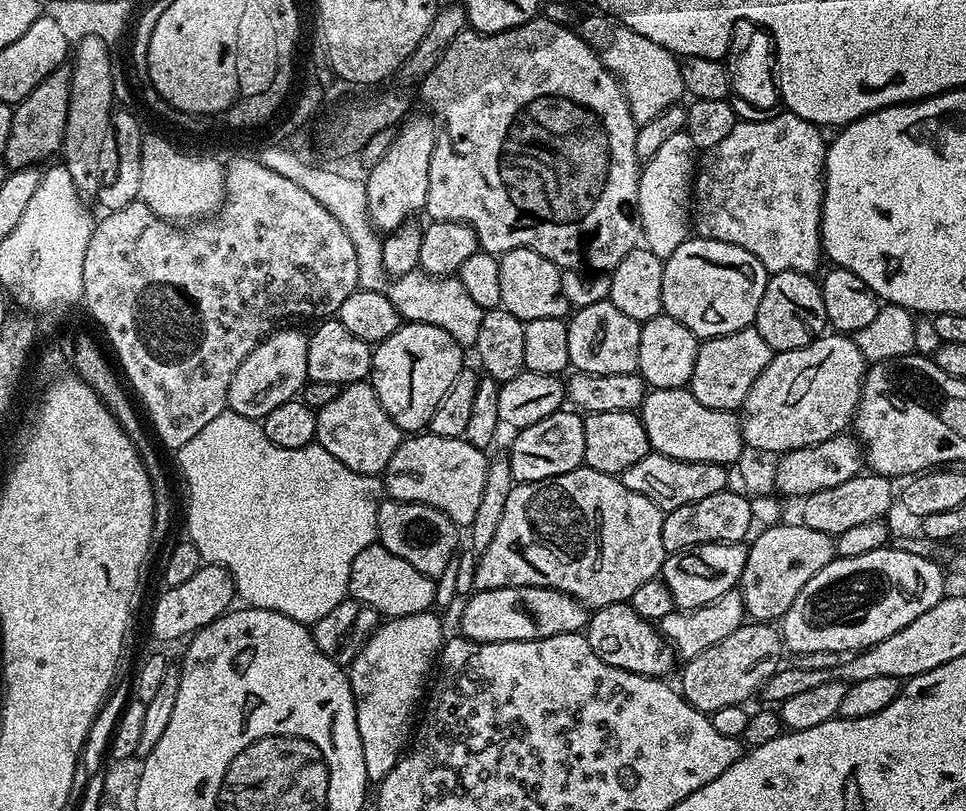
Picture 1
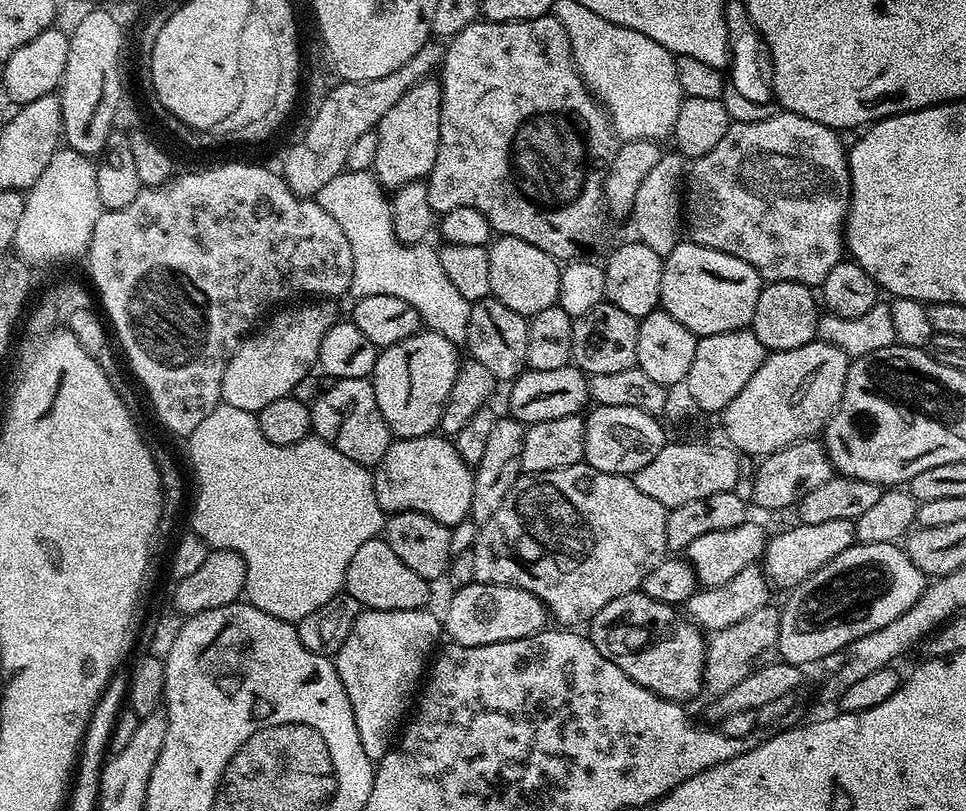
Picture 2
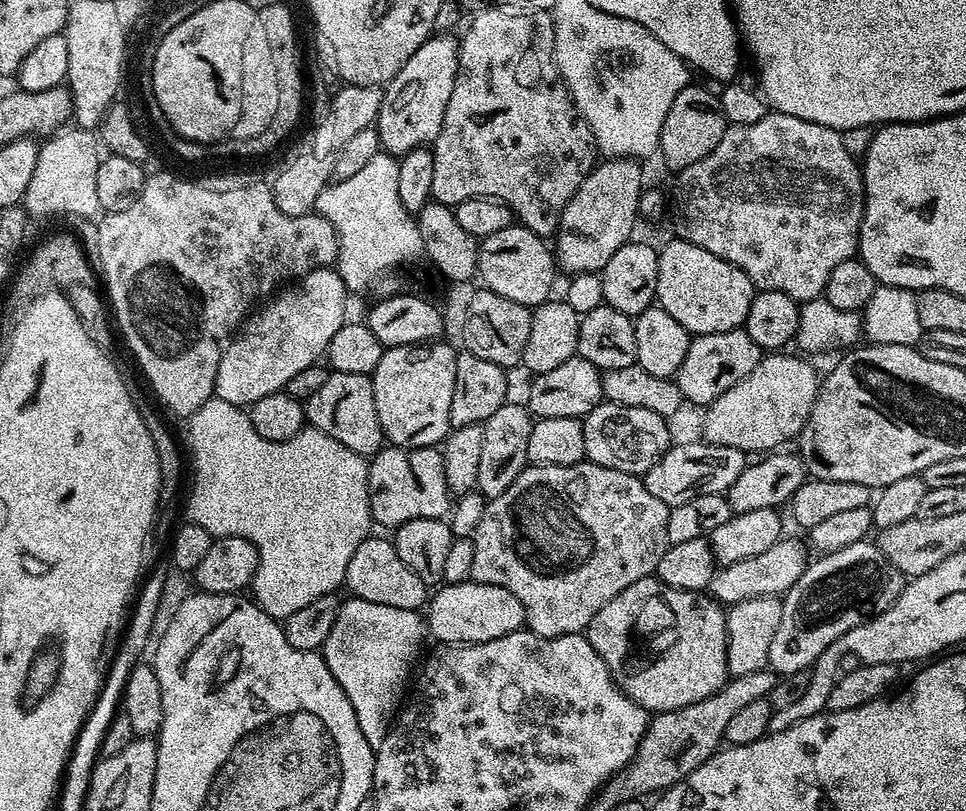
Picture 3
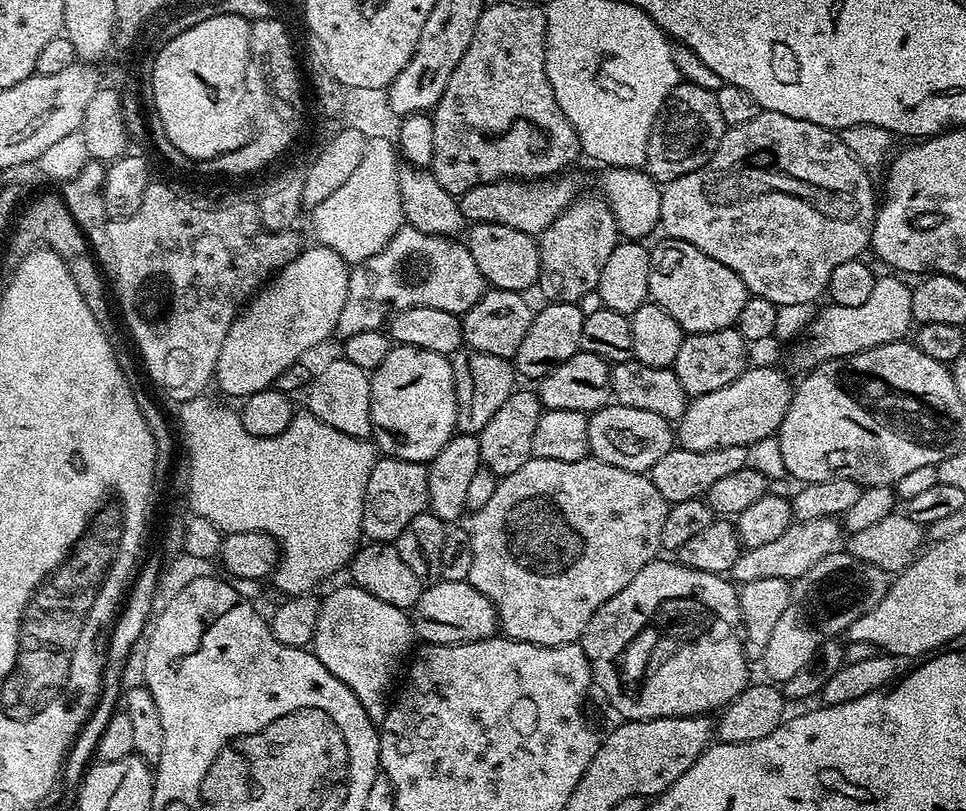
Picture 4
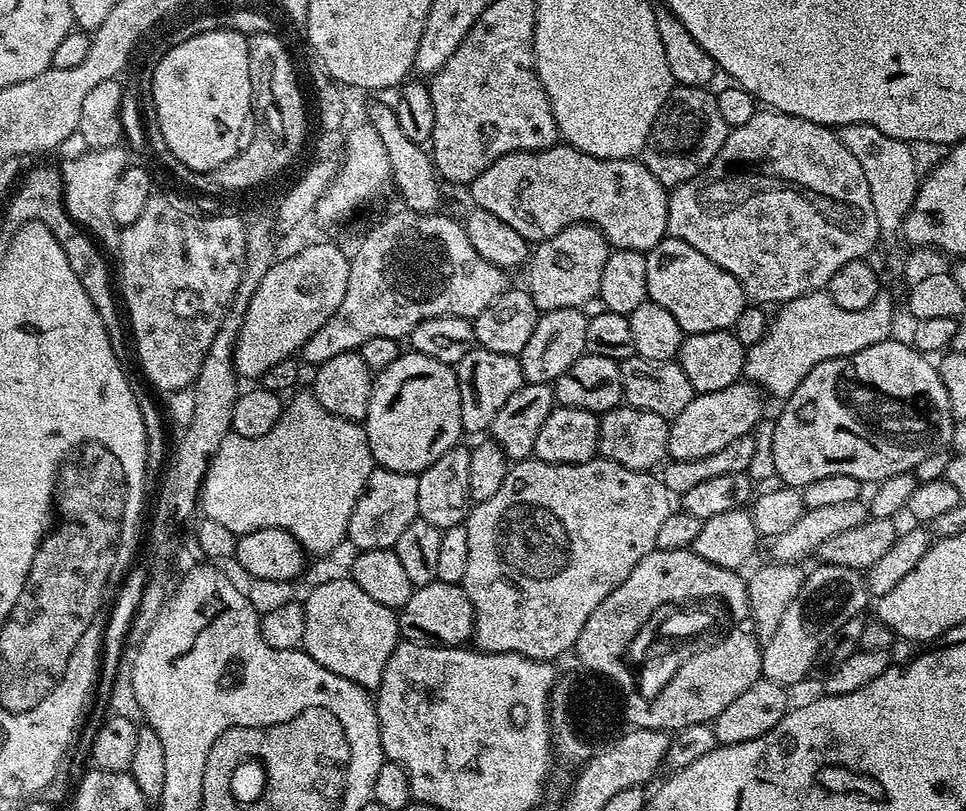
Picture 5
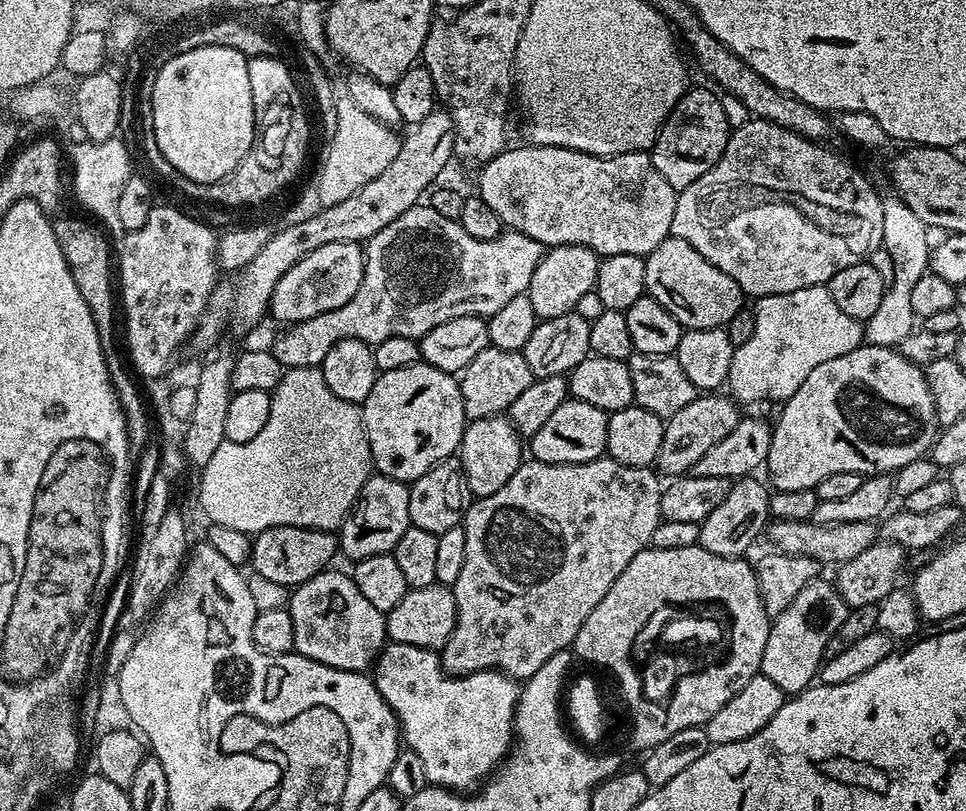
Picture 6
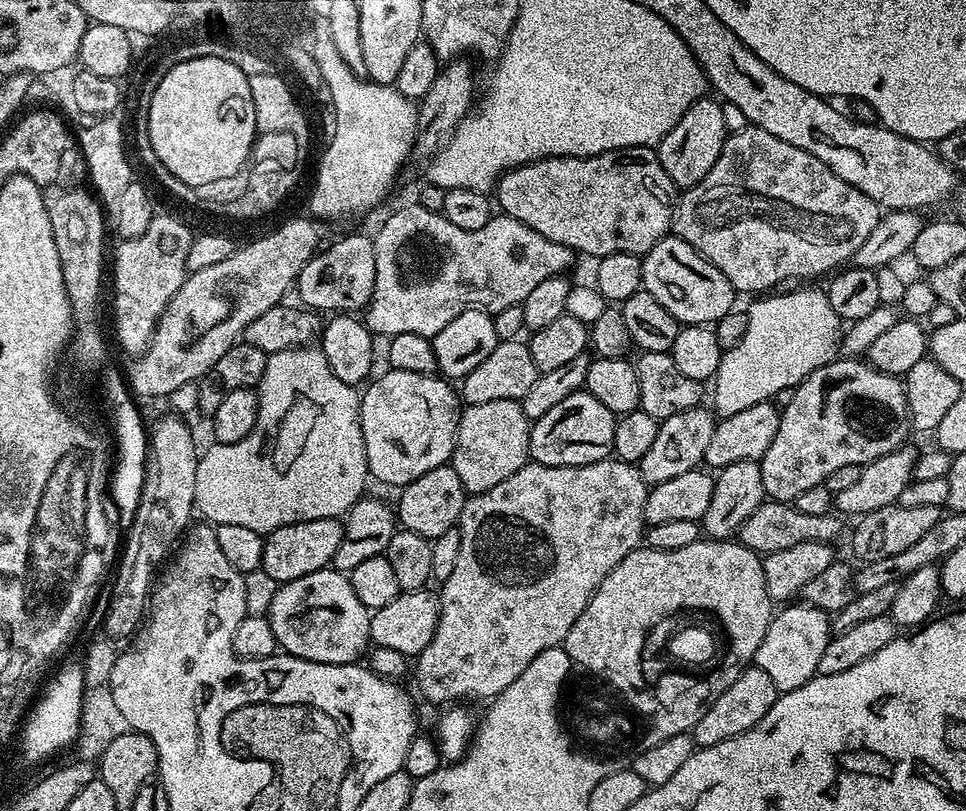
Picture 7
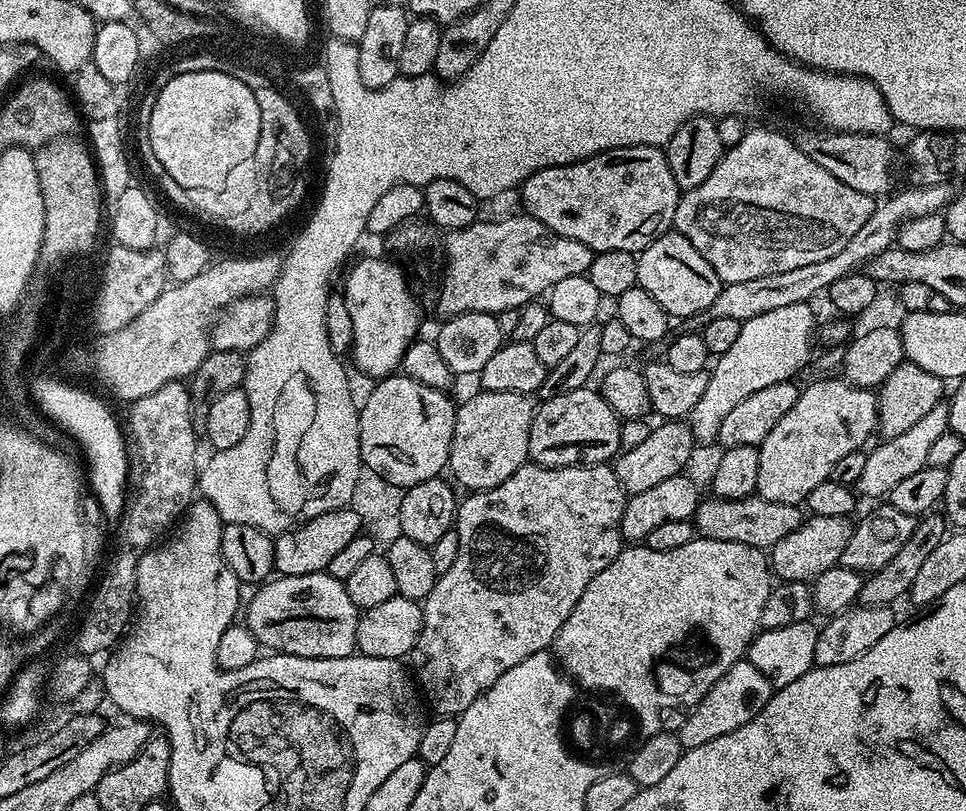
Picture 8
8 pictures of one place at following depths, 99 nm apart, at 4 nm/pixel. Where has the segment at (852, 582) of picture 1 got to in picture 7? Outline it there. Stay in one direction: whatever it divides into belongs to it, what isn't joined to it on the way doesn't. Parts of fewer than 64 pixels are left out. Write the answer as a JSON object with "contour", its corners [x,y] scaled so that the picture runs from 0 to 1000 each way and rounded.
{"contour":[[[820,742],[808,750],[812,751],[808,755],[806,751],[800,758],[793,777],[793,787],[789,787],[789,797],[785,797],[781,815],[782,822],[793,826],[804,855],[822,851],[846,832],[847,816],[851,806],[855,806],[855,797],[862,783],[856,753],[833,742]]]}

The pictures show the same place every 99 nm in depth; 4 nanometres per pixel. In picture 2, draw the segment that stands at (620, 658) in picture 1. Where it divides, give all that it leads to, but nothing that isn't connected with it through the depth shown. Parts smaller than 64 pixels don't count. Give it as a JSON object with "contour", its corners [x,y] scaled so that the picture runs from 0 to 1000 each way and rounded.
{"contour":[[[659,727],[652,732],[644,732],[644,737],[636,737],[636,742],[630,742],[627,747],[623,747],[623,752],[619,752],[619,757],[615,757],[615,762],[608,771],[607,783],[613,794],[627,811],[633,809],[644,809],[647,816],[659,814],[665,801],[665,797],[677,799],[681,794],[689,794],[692,789],[696,789],[696,804],[692,804],[692,809],[696,809],[695,819],[698,819],[702,826],[689,829],[686,825],[678,827],[676,835],[681,841],[675,838],[670,842],[671,850],[680,853],[686,863],[698,863],[701,866],[712,866],[715,858],[726,857],[727,835],[729,832],[729,800],[731,798],[731,784],[726,776],[716,768],[715,763],[704,760],[699,748],[694,745],[686,745],[677,737],[673,737],[667,729]]]}

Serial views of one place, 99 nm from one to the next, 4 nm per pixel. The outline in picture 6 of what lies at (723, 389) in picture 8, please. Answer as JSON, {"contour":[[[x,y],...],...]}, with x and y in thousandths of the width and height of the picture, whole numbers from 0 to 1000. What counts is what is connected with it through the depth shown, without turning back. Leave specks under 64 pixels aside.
{"contour":[[[851,350],[818,358],[818,363],[786,366],[781,383],[781,412],[773,422],[762,425],[752,475],[757,492],[767,499],[786,493],[817,493],[843,451],[880,436],[895,418],[895,401],[869,380]]]}

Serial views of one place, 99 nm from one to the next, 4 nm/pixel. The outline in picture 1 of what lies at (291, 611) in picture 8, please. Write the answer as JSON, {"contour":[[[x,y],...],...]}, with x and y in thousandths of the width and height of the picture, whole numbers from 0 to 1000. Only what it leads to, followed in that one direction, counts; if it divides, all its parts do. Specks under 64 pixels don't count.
{"contour":[[[444,752],[399,763],[359,825],[369,862],[371,910],[375,910],[375,935],[379,935],[382,963],[398,962],[420,926],[429,898],[429,884],[440,862],[441,845],[462,793],[460,774],[450,757]]]}

